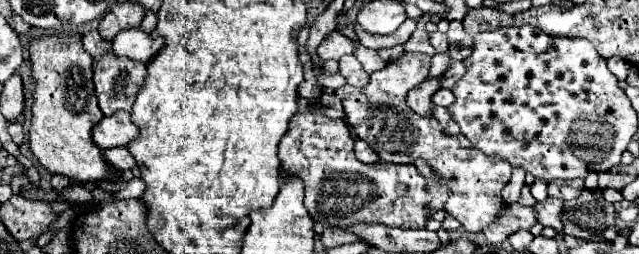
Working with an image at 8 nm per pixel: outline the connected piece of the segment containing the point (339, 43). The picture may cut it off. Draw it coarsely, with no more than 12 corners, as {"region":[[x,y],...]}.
{"region":[[338,30],[318,46],[320,60],[352,54],[352,40]]}

